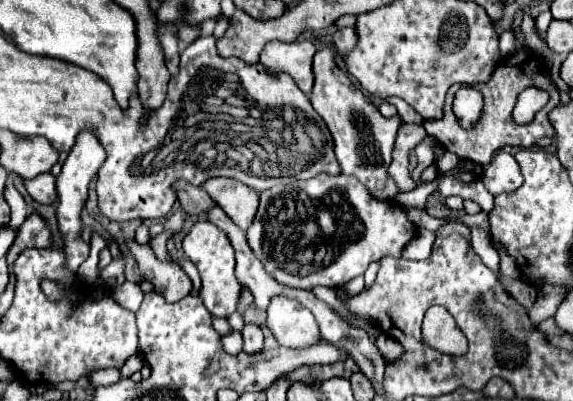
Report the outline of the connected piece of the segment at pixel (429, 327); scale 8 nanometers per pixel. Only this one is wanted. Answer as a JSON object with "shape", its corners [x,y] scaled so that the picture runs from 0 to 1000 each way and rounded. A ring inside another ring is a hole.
{"shape":[[[752,766],[742,800],[738,800],[738,840],[745,855],[756,860],[763,845],[763,870],[780,875],[784,885],[812,885],[815,880],[815,845],[801,825],[794,796],[773,766]]]}

